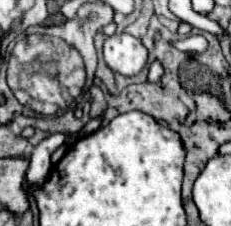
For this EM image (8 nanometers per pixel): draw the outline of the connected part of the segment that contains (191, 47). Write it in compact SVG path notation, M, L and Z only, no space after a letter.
M191 35L183 40L173 42L172 45L190 55L201 54L207 47L208 42L202 35Z

